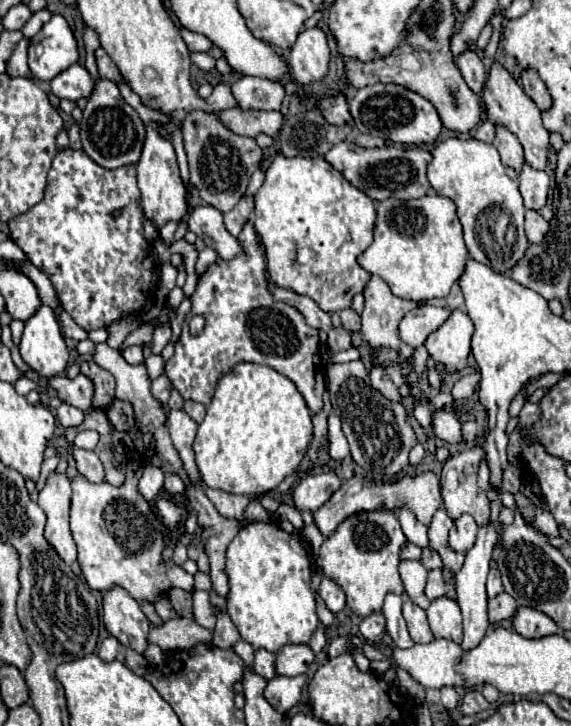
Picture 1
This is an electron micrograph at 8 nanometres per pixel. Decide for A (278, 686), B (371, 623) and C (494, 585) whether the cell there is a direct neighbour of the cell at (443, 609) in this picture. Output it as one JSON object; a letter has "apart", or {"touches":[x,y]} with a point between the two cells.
{"A":"apart","B":"apart","C":"apart"}

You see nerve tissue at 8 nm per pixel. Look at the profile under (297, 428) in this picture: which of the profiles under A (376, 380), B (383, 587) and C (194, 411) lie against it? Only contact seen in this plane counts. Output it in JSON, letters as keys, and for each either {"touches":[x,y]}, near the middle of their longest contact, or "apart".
{"A":"apart","B":"apart","C":{"touches":[204,415]}}

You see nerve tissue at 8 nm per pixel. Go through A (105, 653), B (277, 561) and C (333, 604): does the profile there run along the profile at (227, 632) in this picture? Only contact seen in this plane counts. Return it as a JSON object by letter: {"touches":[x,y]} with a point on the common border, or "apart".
{"A":"apart","B":{"touches":[235,626]},"C":"apart"}

